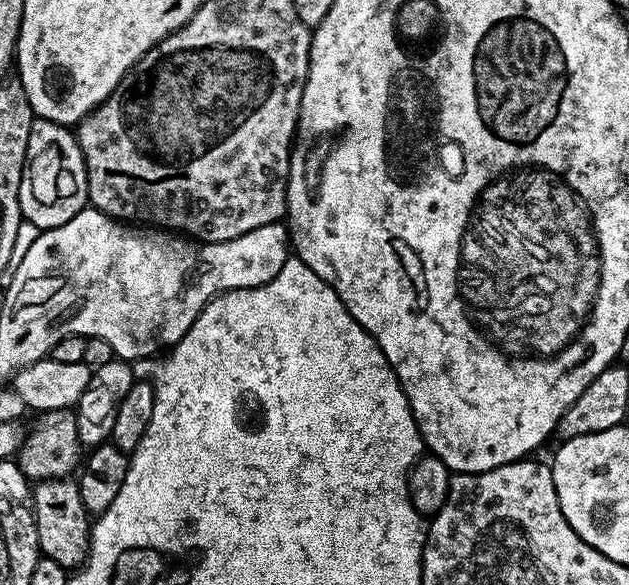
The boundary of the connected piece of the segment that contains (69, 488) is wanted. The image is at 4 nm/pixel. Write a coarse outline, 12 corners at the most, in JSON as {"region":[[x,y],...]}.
{"region":[[75,478],[31,488],[40,554],[76,569],[90,513]]}

